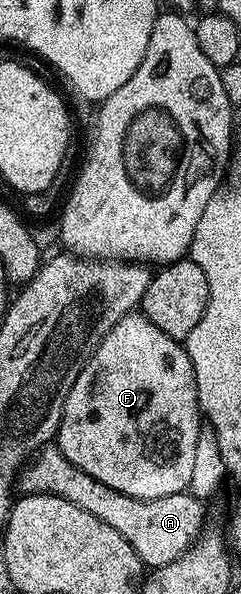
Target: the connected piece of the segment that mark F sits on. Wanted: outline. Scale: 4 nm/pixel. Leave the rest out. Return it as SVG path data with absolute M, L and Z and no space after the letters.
M134 312L126 314L123 320L119 320L119 324L113 326L113 331L101 341L100 346L94 350L92 358L81 370L77 383L73 385L67 396L65 414L61 418L61 427L57 430L55 445L63 452L63 456L67 456L67 460L71 460L71 464L83 468L87 476L95 476L95 480L107 484L107 488L115 488L115 492L123 492L132 498L155 500L172 494L184 494L188 491L189 481L195 472L195 458L202 429L203 415L201 406L197 402L197 376L193 371L188 349L178 339L172 338L167 332L157 328L146 314Z

